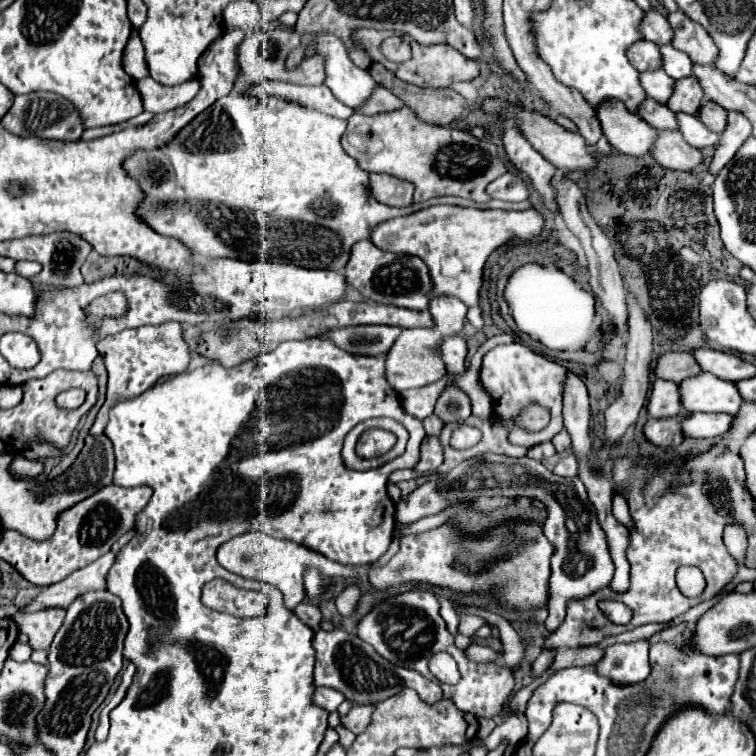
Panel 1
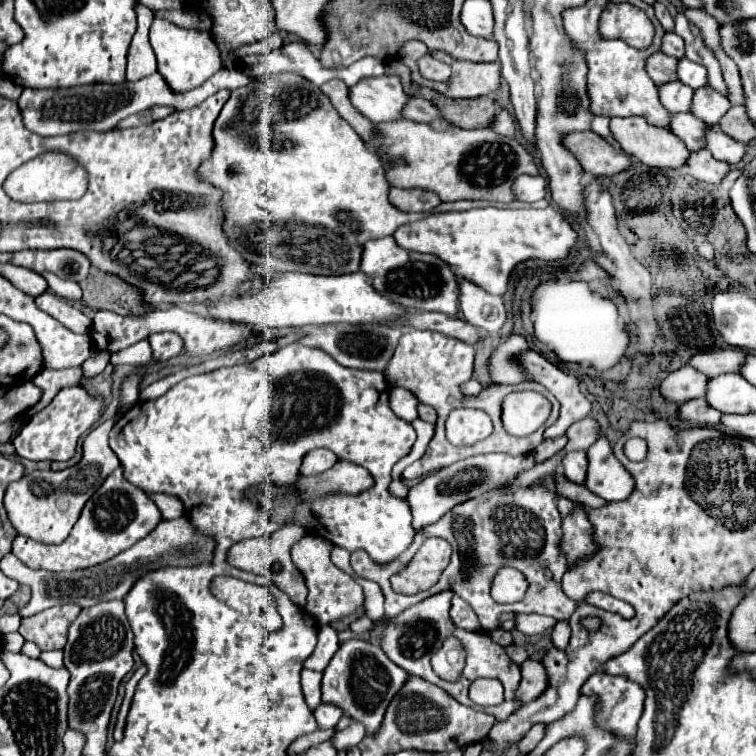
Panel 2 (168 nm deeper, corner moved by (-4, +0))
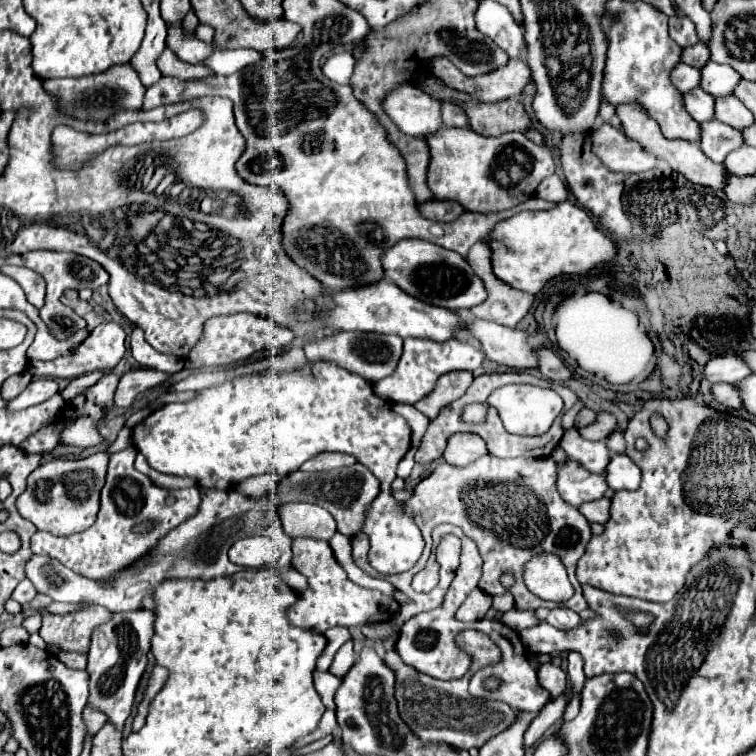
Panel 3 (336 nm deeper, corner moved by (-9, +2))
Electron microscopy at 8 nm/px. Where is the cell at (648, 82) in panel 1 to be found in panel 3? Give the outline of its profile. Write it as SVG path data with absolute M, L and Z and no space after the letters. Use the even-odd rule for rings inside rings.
M695 87L693 91L685 93L683 95L683 101L685 101L685 109L687 113L695 119L695 121L707 121L707 119L713 119L713 103L715 103L715 97L713 95L707 95L701 87Z

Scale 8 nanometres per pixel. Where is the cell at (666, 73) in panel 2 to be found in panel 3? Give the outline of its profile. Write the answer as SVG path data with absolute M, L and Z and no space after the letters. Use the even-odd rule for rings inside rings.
M677 63L671 69L671 83L681 91L687 93L699 85L699 69L687 63Z

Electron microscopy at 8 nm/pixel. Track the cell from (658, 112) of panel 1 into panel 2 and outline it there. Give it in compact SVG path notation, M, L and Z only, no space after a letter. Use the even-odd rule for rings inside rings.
M678 113L670 123L672 131L686 143L690 151L700 151L706 147L706 129L708 125L696 119L692 113Z

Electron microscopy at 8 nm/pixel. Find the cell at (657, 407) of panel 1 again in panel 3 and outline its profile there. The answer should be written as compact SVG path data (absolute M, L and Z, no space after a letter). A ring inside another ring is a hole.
M723 355L723 357L713 357L705 365L705 379L715 385L715 383L737 383L739 379L745 379L751 375L751 369L735 355Z

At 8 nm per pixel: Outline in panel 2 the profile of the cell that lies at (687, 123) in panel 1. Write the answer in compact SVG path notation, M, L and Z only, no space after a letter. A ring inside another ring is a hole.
M708 129L706 133L708 139L708 151L714 155L714 159L718 161L726 161L726 163L740 163L744 153L746 153L746 145L734 141L732 137L724 135L722 131L716 129Z

